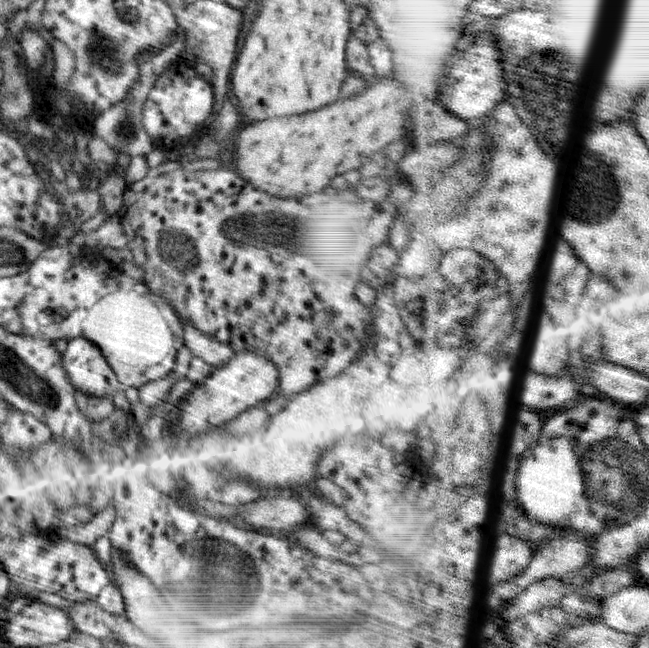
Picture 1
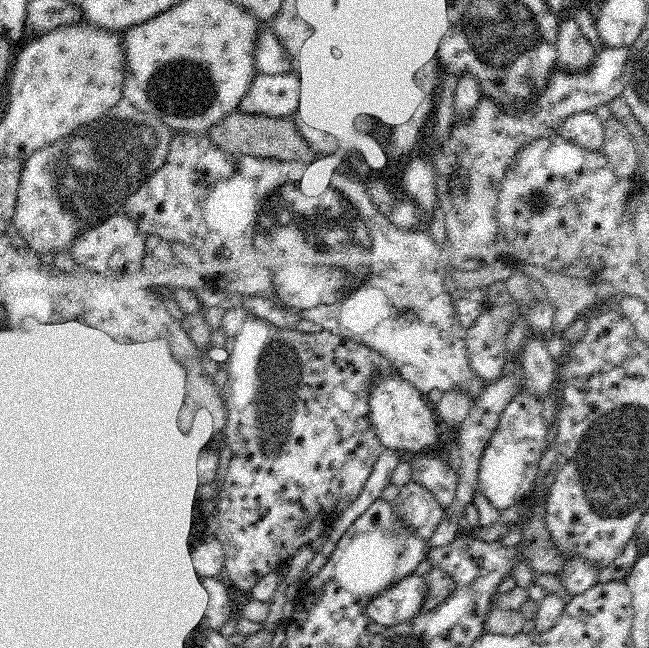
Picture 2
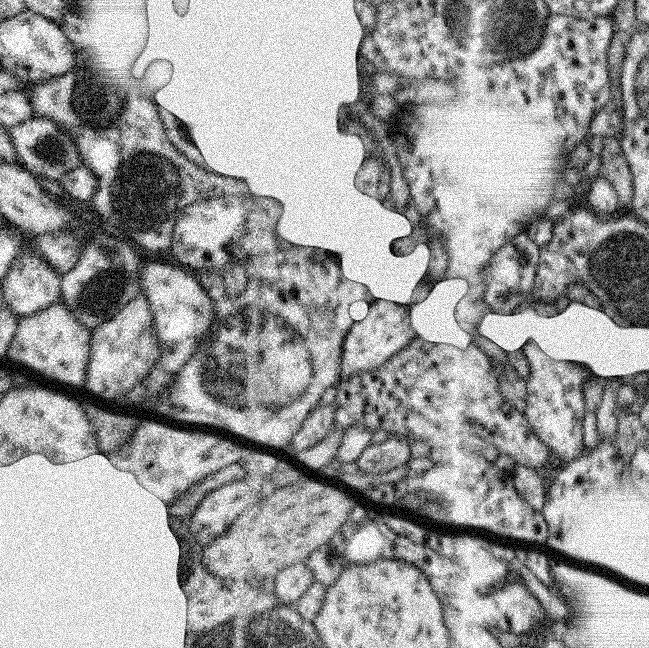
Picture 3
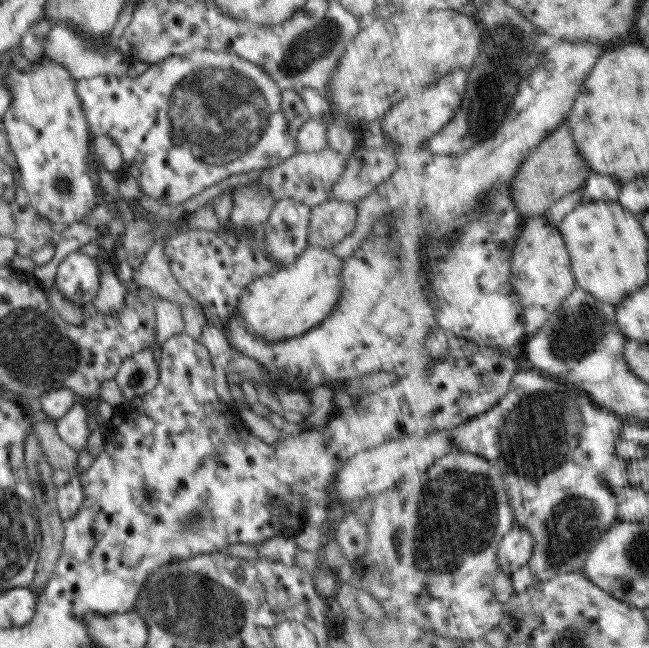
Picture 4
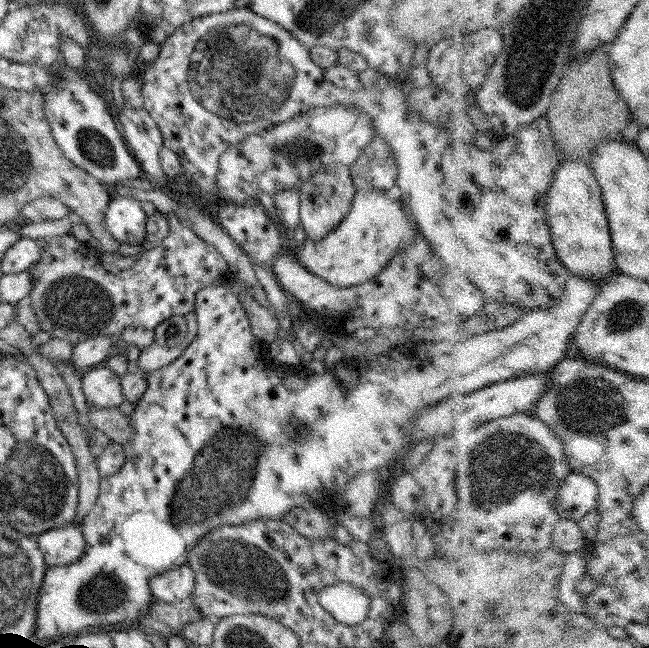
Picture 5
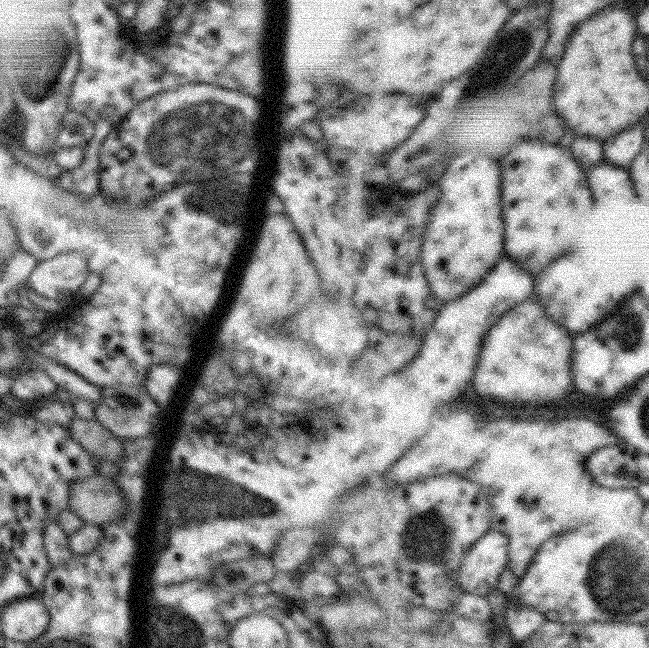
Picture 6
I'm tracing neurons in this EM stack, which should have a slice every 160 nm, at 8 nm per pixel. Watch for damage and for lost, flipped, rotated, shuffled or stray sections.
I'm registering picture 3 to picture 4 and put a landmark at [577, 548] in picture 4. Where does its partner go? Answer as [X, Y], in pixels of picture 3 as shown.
[94, 76]

